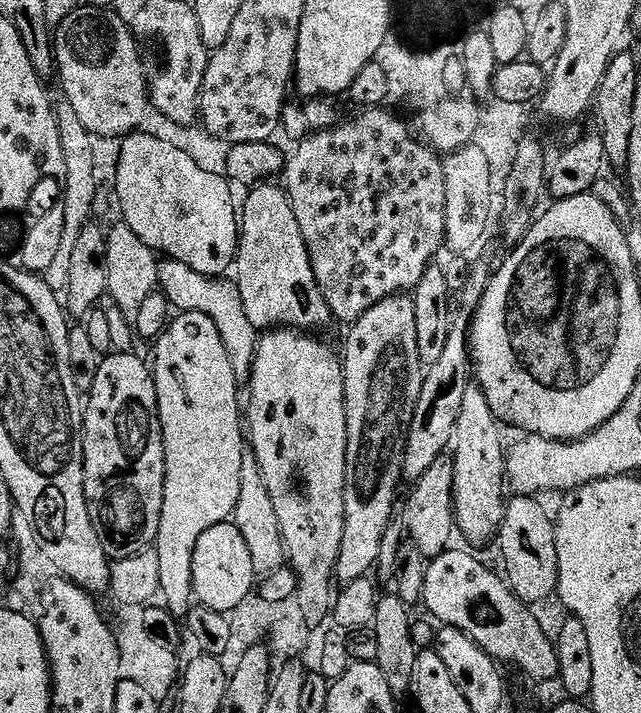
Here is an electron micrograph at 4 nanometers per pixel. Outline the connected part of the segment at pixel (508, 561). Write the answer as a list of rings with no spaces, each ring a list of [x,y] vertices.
[[[527,496],[509,499],[498,533],[508,587],[519,600],[523,600],[529,606],[537,606],[536,604],[550,599],[551,596],[553,599],[560,587],[556,525],[553,517],[548,517],[547,510],[538,501],[539,499]]]

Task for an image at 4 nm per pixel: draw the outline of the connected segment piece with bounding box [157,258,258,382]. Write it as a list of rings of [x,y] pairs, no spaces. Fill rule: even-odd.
[[[167,258],[159,261],[157,278],[159,291],[164,293],[173,309],[201,312],[210,318],[210,322],[214,322],[214,326],[218,326],[222,346],[226,346],[226,354],[236,372],[237,381],[247,381],[256,357],[258,329],[252,325],[250,318],[246,318],[246,306],[242,306],[242,294],[235,282],[228,278],[203,276],[190,270],[190,266]]]

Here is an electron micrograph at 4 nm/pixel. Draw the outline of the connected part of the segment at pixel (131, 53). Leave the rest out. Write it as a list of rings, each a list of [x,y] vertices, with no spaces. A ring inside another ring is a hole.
[[[81,6],[54,28],[54,51],[58,80],[64,83],[63,99],[78,114],[82,126],[91,132],[93,137],[116,136],[123,138],[139,129],[144,120],[144,111],[149,111],[148,83],[144,81],[144,68],[140,64],[140,51],[130,30],[121,22],[115,11],[102,8]]]

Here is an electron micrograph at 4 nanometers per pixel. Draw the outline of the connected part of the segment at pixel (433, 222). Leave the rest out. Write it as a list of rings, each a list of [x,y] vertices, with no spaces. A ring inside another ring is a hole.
[[[387,107],[370,108],[361,111],[360,116],[353,120],[337,123],[335,128],[328,128],[325,132],[307,137],[295,145],[296,153],[289,155],[286,160],[286,191],[288,201],[292,204],[294,218],[298,218],[298,230],[302,230],[302,238],[306,242],[306,250],[310,254],[310,262],[314,266],[314,278],[326,298],[326,306],[330,306],[333,317],[337,321],[348,320],[355,322],[360,319],[366,310],[378,306],[391,296],[411,293],[422,282],[422,274],[433,263],[436,251],[445,247],[444,231],[446,230],[446,174],[444,161],[437,153],[433,152],[427,144],[421,142],[414,135],[413,129],[408,128],[395,116],[396,112]]]

